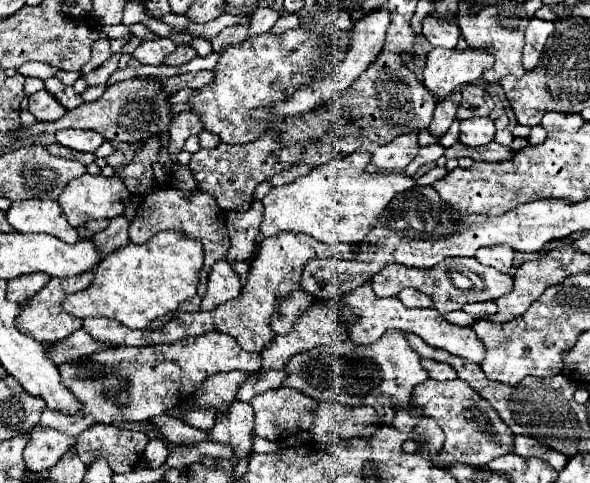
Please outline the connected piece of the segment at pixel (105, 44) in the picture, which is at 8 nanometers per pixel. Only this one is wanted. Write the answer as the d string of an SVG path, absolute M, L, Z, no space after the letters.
M107 38L97 40L97 42L91 46L91 58L89 58L89 62L81 68L81 74L87 74L87 72L99 68L103 62L107 62L107 60L111 58L111 54L113 54L113 52L111 52L111 48L109 48L109 40L107 40Z

